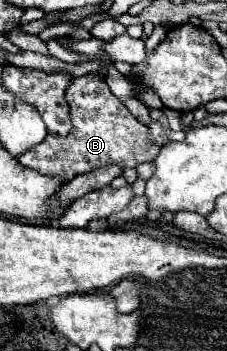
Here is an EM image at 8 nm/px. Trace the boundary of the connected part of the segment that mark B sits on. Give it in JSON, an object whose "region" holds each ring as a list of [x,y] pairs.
{"region":[[[85,74],[73,78],[67,88],[67,102],[71,108],[73,130],[67,138],[47,134],[47,138],[19,156],[19,164],[37,170],[45,176],[57,176],[61,182],[69,182],[79,174],[87,174],[95,168],[119,164],[121,168],[135,168],[143,162],[151,162],[159,146],[149,140],[149,128],[131,116],[131,112],[111,94],[99,74]]]}

